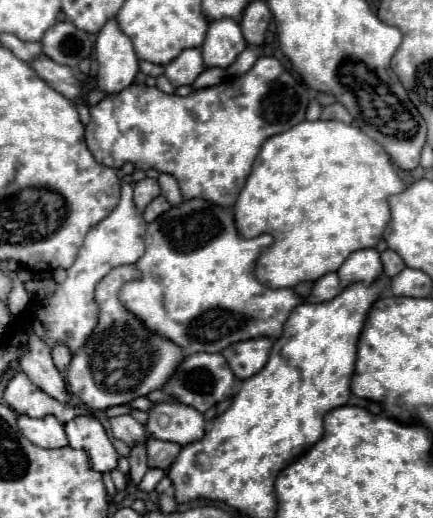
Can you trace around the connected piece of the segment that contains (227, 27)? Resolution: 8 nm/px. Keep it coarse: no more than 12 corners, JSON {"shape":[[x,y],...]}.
{"shape":[[238,21],[210,23],[202,57],[226,69],[246,49]]}

